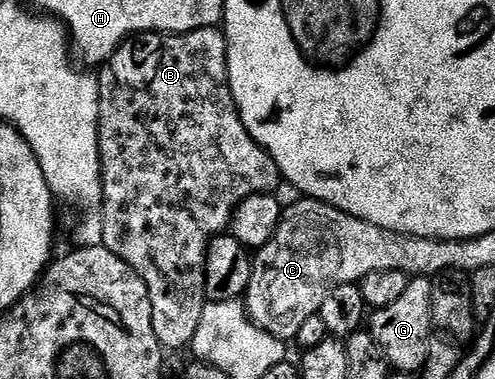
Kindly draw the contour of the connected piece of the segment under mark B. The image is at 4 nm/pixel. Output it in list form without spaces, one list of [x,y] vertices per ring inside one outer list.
[[[219,26],[203,27],[197,31],[186,31],[183,35],[174,35],[171,33],[141,33],[131,36],[120,44],[120,48],[112,54],[111,59],[106,64],[108,76],[103,76],[100,85],[100,164],[102,165],[102,181],[104,182],[104,241],[103,246],[108,247],[115,255],[122,257],[122,261],[126,261],[126,265],[130,265],[130,269],[134,269],[134,273],[138,273],[138,277],[142,277],[142,281],[148,290],[148,296],[152,302],[152,320],[154,321],[154,337],[158,337],[160,346],[169,352],[180,351],[191,348],[194,333],[198,333],[198,321],[202,321],[202,313],[206,306],[204,297],[204,258],[208,252],[208,242],[215,239],[216,236],[225,234],[229,230],[232,215],[236,212],[236,207],[246,197],[251,195],[263,195],[265,193],[275,192],[276,186],[281,183],[282,176],[280,170],[276,168],[276,162],[267,155],[260,147],[257,147],[254,140],[250,137],[250,133],[244,127],[244,123],[240,119],[240,110],[236,107],[236,102],[232,96],[232,90],[228,84],[228,42],[224,39],[223,30]]]

